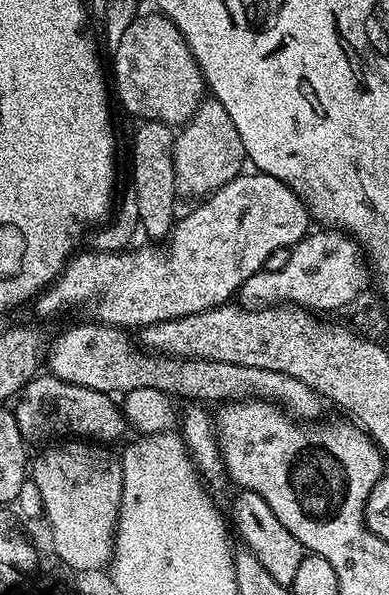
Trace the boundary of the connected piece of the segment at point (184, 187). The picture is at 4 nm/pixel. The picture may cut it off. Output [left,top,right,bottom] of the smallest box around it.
[174,96,247,198]

